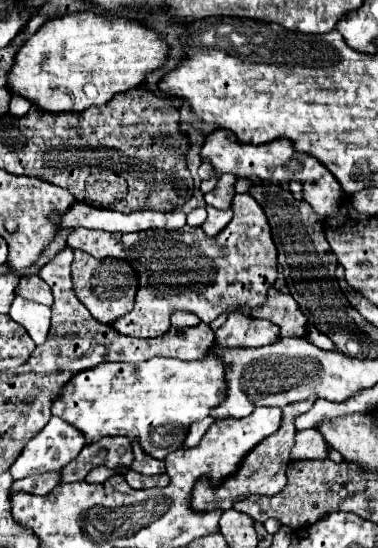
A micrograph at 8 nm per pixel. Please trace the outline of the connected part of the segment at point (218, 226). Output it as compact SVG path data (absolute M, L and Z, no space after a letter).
M206 206L206 210L208 210L208 218L202 224L202 230L208 236L216 236L232 220L232 210L218 210L214 206Z

